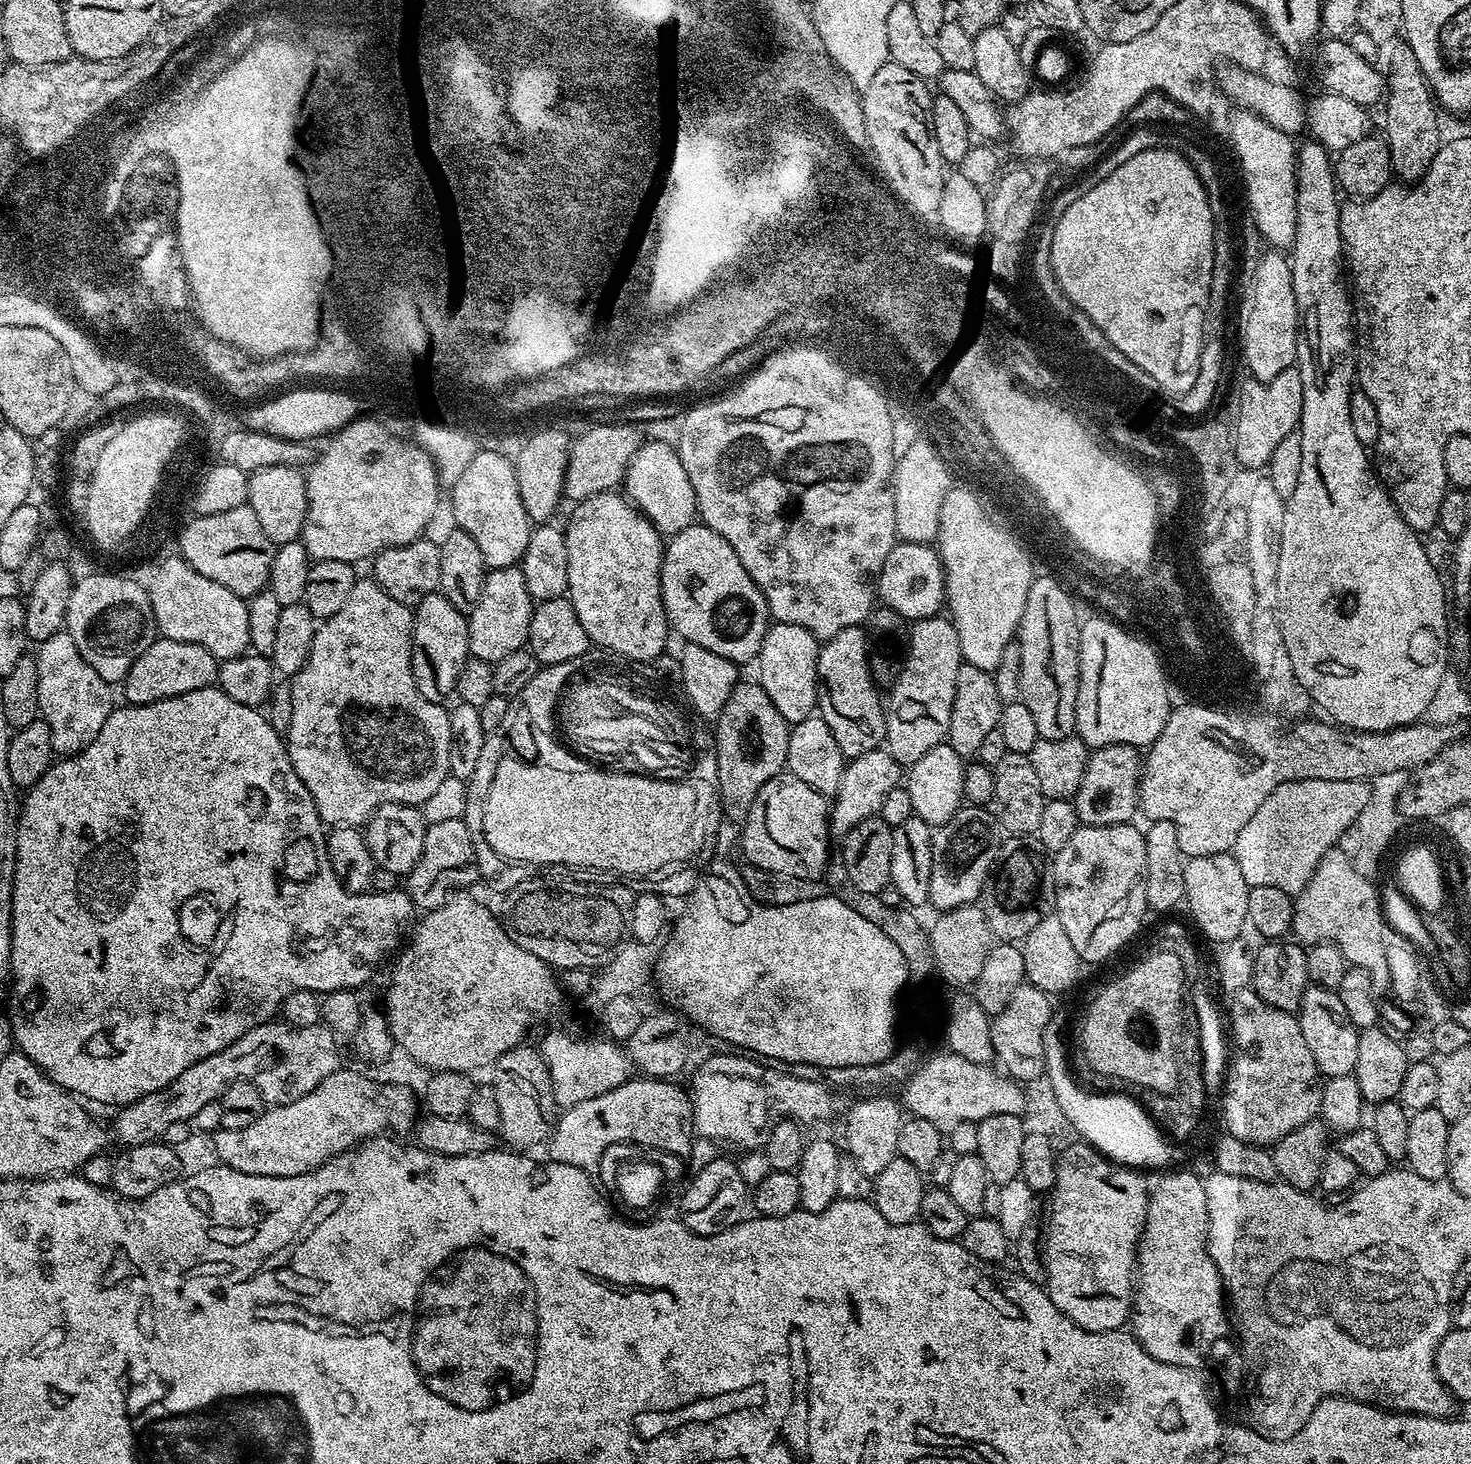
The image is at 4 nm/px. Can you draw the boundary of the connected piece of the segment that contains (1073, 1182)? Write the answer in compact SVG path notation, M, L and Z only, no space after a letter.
M1075 1142L1069 1148L1060 1148L1056 1157L1056 1181L1050 1193L1050 1211L1048 1213L1048 1236L1044 1240L1044 1278L1046 1291L1049 1298L1082 1330L1091 1332L1115 1332L1123 1329L1129 1323L1132 1314L1132 1301L1134 1299L1134 1273L1136 1267L1136 1249L1140 1247L1140 1235L1144 1232L1146 1222L1146 1210L1148 1209L1149 1181L1144 1181L1139 1171L1135 1168L1127 1168L1125 1164L1115 1164L1107 1156L1102 1155L1097 1148L1083 1142Z

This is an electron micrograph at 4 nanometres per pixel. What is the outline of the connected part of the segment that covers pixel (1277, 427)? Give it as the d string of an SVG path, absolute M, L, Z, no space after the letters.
M1295 366L1282 370L1278 378L1267 382L1245 378L1240 384L1232 438L1237 465L1263 469L1274 454L1274 446L1278 446L1286 434L1297 431L1301 414L1302 374Z

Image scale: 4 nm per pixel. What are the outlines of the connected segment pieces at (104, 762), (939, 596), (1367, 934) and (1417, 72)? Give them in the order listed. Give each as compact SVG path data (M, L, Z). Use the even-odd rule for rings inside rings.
M219 686L190 690L190 694L182 694L174 698L162 698L158 702L150 702L149 704L128 704L123 707L113 707L111 714L106 718L106 723L102 725L102 730L98 730L98 738L94 738L94 742L90 742L90 746L86 746L86 750L82 750L73 756L57 759L48 767L46 774L42 774L42 778L38 778L36 785L27 789L25 796L28 797L25 798L21 808L19 805L18 819L14 824L14 863L10 869L12 877L10 980L13 980L13 984L12 997L8 1000L8 1020L12 1023L11 1039L14 1041L15 1047L23 1052L26 1058L30 1058L30 1062L38 1065L40 1071L46 1073L55 1084L60 1085L65 1090L70 1089L73 1096L84 1102L93 1100L96 1104L116 1104L115 1106L132 1104L144 1095L162 1090L196 1060L209 1058L216 1051L230 1046L239 1036L246 1034L251 1028L271 1021L277 1015L275 1012L284 1008L284 1000L290 998L295 991L340 994L345 990L356 990L352 988L362 987L371 978L372 971L388 955L391 957L401 947L400 935L403 934L404 927L407 926L412 912L414 913L414 905L411 898L408 897L407 891L395 890L388 893L378 893L373 890L367 892L347 892L345 890L330 866L326 825L320 819L318 810L314 806L314 798L310 798L310 790L306 790L302 778L298 778L298 774L290 762L285 737L274 732L274 727L268 721L267 715L259 707L234 702L234 698L227 696Z
M897 542L886 554L880 575L876 577L879 599L884 599L884 608L896 612L905 621L915 622L937 615L945 607L944 572L940 565L939 551L931 543L911 544Z
M1343 847L1332 848L1320 860L1320 864L1314 870L1310 882L1302 891L1295 893L1292 906L1292 931L1291 935L1295 937L1301 945L1311 946L1314 944L1326 944L1335 942L1339 944L1340 949L1344 951L1344 958L1349 965L1357 968L1365 968L1372 973L1372 981L1376 987L1377 997L1384 998L1389 994L1392 988L1391 966L1388 961L1389 941L1384 941L1384 930L1386 923L1384 911L1381 908L1381 893L1377 885L1374 886L1358 869L1352 865L1353 857L1343 852Z
M1393 43L1390 51L1392 53L1388 56L1386 67L1386 95L1382 100L1384 116L1388 119L1383 135L1386 137L1395 179L1415 182L1426 174L1426 170L1430 170L1430 162L1434 162L1434 154L1438 154L1442 143L1440 120L1436 117L1438 105L1426 82L1422 66L1418 66L1418 58L1414 58L1407 43Z

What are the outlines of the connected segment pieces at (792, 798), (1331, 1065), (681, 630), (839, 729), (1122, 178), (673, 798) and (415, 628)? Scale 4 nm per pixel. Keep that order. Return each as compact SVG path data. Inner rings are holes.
M779 772L754 798L748 811L748 817L742 822L744 837L740 844L744 847L747 863L753 868L761 868L771 872L773 877L797 876L800 880L816 880L824 872L828 864L828 840L830 841L830 804L818 790L806 786L802 778L793 772Z
M1309 986L1300 1003L1298 1019L1302 1026L1302 1038L1306 1038L1310 1054L1314 1054L1314 1062L1321 1077L1351 1076L1355 1073L1360 1029L1350 1022L1346 1009L1342 1007L1342 998L1338 998L1336 991Z
M702 522L691 524L677 536L671 537L664 549L664 561L660 567L660 589L671 631L675 635L677 632L681 641L706 646L706 650L714 650L714 654L722 654L722 658L730 658L738 666L759 657L764 636L770 627L768 603L750 574L746 574L746 566L742 566L738 554L734 554L726 538Z
M860 626L838 630L838 634L823 641L816 663L818 715L830 726L830 734L834 734L834 742L838 742L840 753L846 758L873 752L886 740L886 708L868 668L870 647L863 631Z
M1159 146L1143 150L1134 158L1127 159L1112 174L1091 187L1082 198L1070 203L1070 206L1066 207L1066 212L1058 219L1053 232L1050 258L1053 274L1064 296L1070 300L1077 311L1089 316L1090 322L1117 350L1134 362L1135 366L1140 366L1153 379L1157 389L1165 388L1168 392L1176 392L1175 394L1186 394L1190 386L1194 386L1194 378L1198 378L1200 369L1200 348L1204 345L1204 317L1208 310L1210 286L1214 283L1212 271L1216 261L1216 224L1214 219L1212 220L1212 208L1208 203L1210 203L1210 197L1187 157L1173 148Z
M506 754L498 762L494 780L490 783L490 792L486 797L484 818L486 842L505 859L529 866L565 864L571 868L592 868L596 872L598 870L613 871L616 868L626 872L648 871L649 869L659 868L660 864L667 864L669 860L680 860L680 857L687 856L689 845L692 844L692 840L689 840L689 829L696 803L692 800L692 792L689 792L688 788L684 788L680 783L681 781L676 778L657 778L652 774L633 774L628 770L601 770L599 773L584 772L579 777L569 775L567 771L549 771L546 762L528 763L517 759L512 754Z
M439 591L422 598L422 602L415 605L412 618L412 673L422 698L437 702L447 701L447 696L451 697L455 693L458 674L462 674L462 666L469 659L468 616L457 610Z

